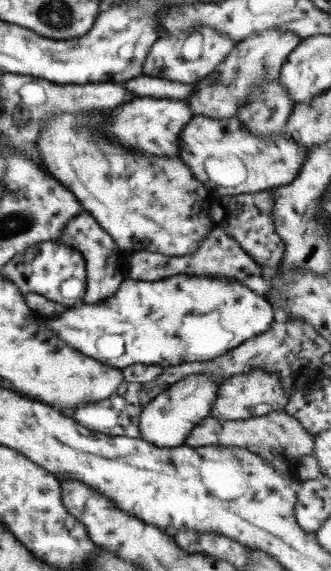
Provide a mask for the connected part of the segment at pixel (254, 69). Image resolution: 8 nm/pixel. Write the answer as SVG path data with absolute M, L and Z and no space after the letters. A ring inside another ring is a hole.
M266 29L258 32L254 38L245 38L237 42L214 71L198 80L194 92L185 98L192 115L203 115L217 120L231 119L238 113L241 105L252 92L254 85L264 79L274 79L280 72L281 64L288 53L301 41L301 37L282 29Z

